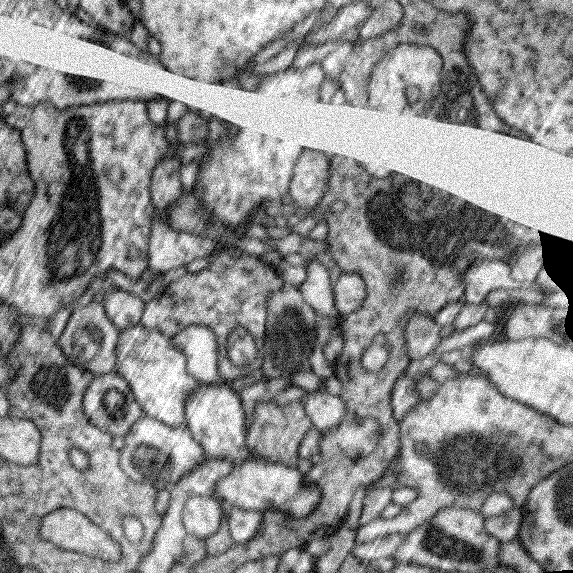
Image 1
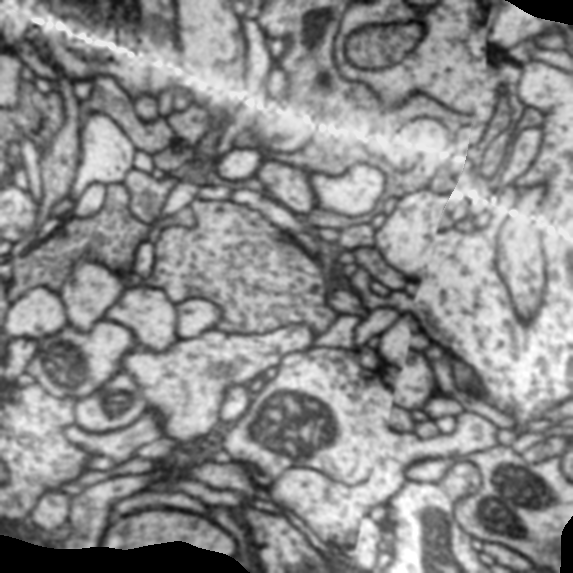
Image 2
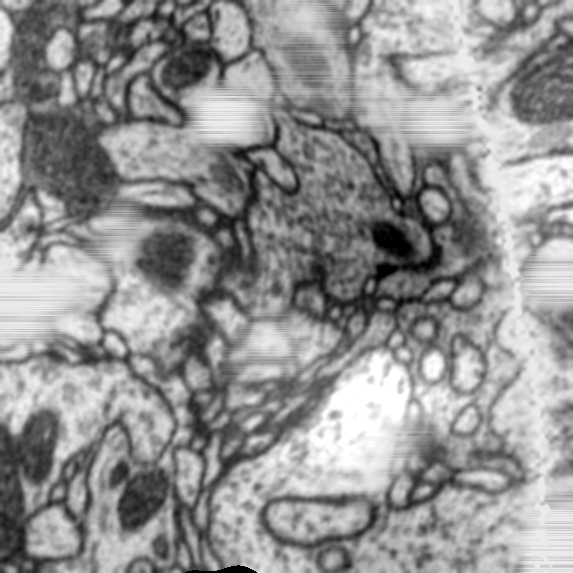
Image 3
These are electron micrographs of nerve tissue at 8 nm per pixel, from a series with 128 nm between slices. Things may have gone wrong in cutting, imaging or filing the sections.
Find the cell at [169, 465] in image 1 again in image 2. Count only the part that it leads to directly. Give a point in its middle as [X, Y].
[70, 361]

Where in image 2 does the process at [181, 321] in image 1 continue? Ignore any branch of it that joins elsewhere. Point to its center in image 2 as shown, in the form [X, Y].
[256, 274]

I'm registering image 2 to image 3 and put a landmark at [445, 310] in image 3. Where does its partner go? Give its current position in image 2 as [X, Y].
[350, 169]

